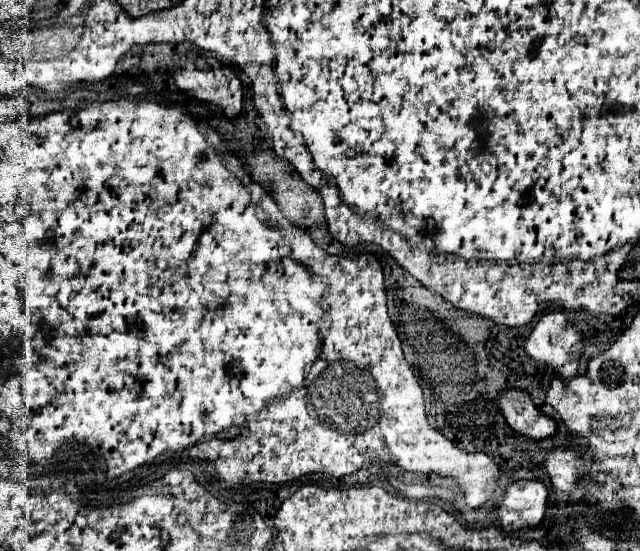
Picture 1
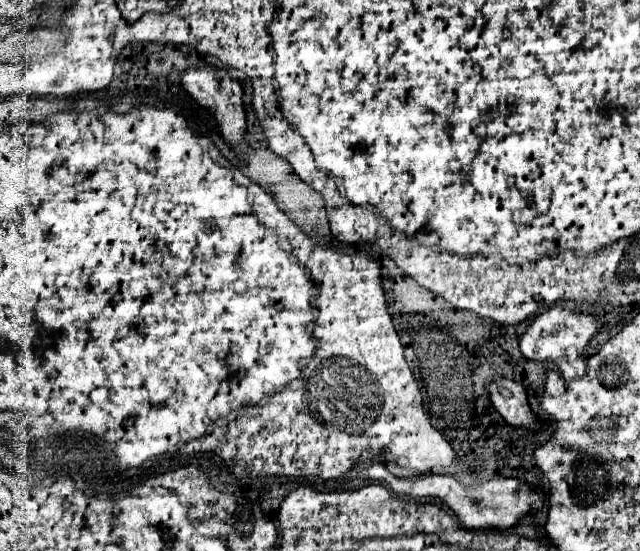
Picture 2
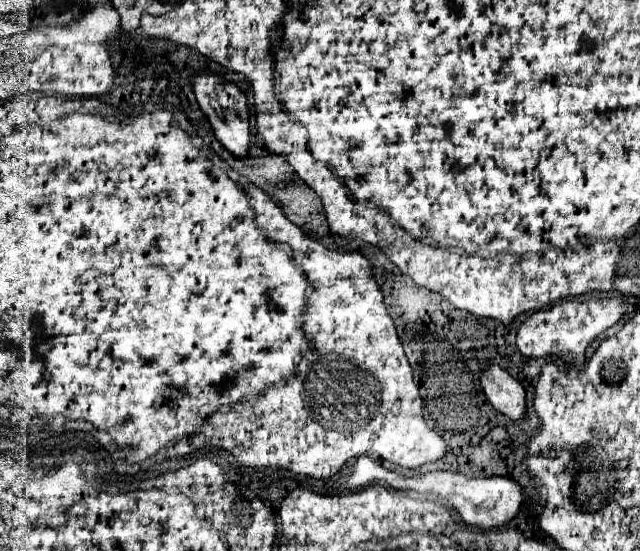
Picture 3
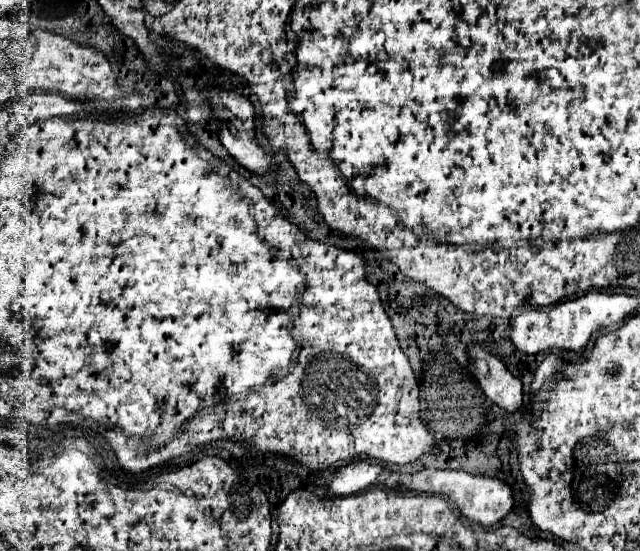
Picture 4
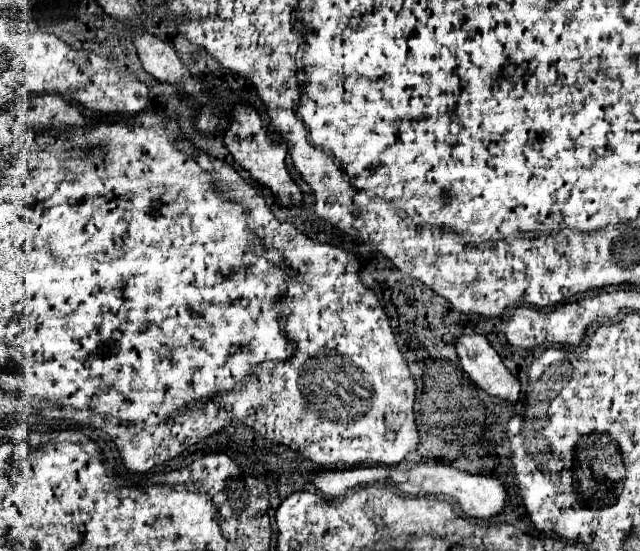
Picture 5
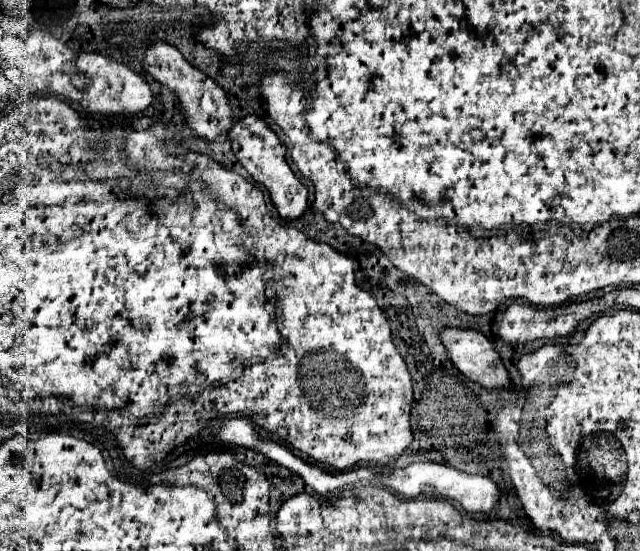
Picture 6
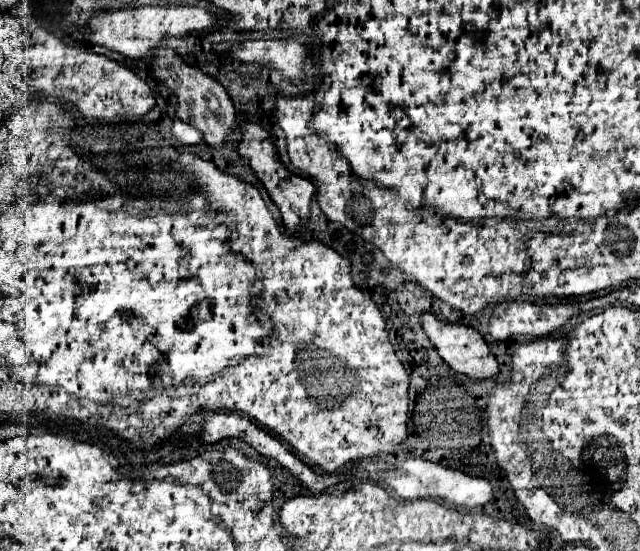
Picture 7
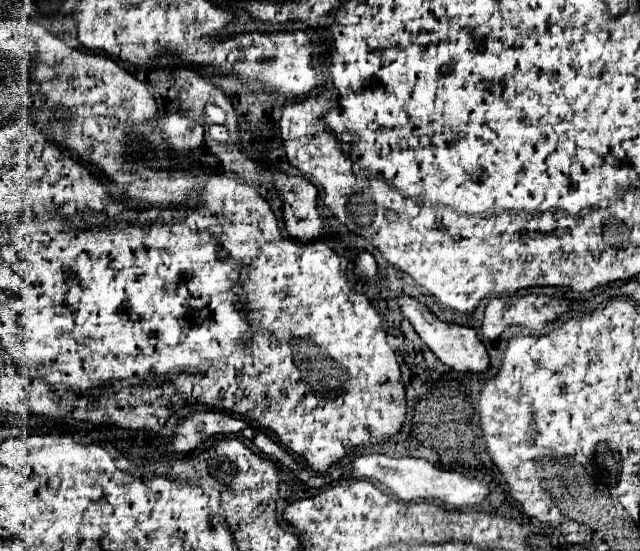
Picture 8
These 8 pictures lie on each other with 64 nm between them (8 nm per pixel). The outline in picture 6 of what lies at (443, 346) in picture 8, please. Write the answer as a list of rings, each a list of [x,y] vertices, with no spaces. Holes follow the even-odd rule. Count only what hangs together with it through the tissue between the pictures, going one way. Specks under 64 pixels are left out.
[[[442,328],[440,340],[446,348],[450,362],[470,380],[482,384],[484,388],[506,388],[508,372],[492,348],[490,340],[476,330]]]

